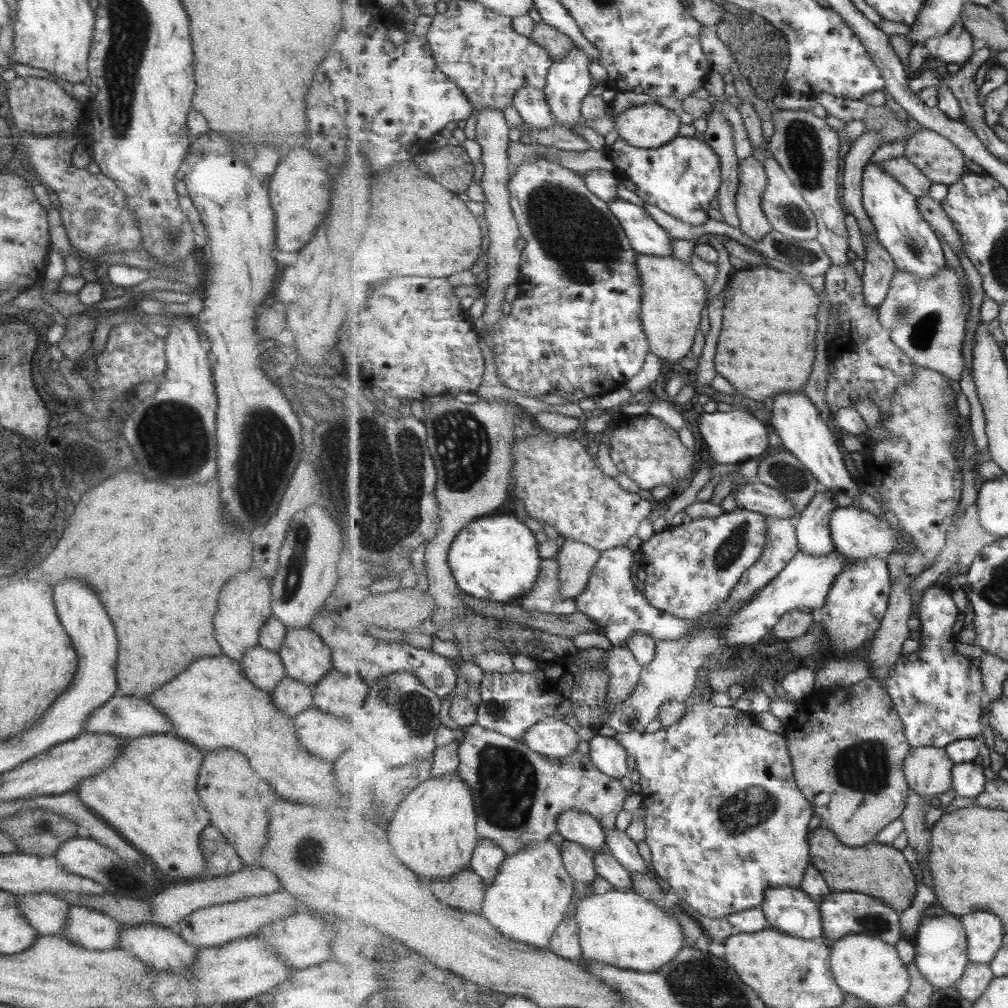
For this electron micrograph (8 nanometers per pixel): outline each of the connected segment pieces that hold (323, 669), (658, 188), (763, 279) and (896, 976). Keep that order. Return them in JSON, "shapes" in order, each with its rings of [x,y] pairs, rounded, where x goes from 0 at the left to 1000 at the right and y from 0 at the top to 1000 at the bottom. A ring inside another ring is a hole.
{"shapes":[[[[307,622],[285,624],[274,649],[285,672],[309,682],[329,664],[326,642]]],[[[671,135],[666,142],[654,147],[632,147],[613,136],[601,147],[614,173],[632,185],[631,192],[642,202],[669,214],[677,220],[693,224],[705,198],[714,189],[716,165],[710,148],[698,139]]],[[[761,263],[725,269],[718,284],[719,321],[709,351],[709,366],[738,393],[752,399],[767,396],[777,389],[796,389],[809,361],[811,310],[814,297],[800,275],[775,270]]],[[[842,927],[834,933],[827,934],[824,940],[825,966],[839,986],[874,999],[896,995],[904,980],[905,968],[902,966],[901,957],[894,952],[889,938],[880,937],[878,933],[860,927]]]]}

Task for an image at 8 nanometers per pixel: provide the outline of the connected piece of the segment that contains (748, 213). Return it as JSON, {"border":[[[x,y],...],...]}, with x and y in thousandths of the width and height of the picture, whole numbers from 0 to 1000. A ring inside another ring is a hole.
{"border":[[[748,154],[734,159],[734,188],[730,196],[735,218],[733,227],[749,240],[757,238],[768,227],[757,208],[757,193],[762,185],[760,171],[757,160]]]}

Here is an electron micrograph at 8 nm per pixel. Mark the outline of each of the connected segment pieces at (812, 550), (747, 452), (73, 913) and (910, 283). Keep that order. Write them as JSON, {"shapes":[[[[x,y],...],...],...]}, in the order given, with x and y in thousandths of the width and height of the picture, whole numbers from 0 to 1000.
{"shapes":[[[[817,484],[811,488],[793,514],[790,516],[790,528],[794,539],[794,548],[806,552],[821,552],[829,547],[825,534],[824,512],[830,505],[825,496],[826,486]]],[[[729,405],[722,409],[697,410],[692,417],[692,427],[702,443],[703,454],[711,460],[737,460],[745,454],[755,452],[763,444],[763,423],[759,423],[747,408]]],[[[68,899],[64,920],[59,930],[89,943],[118,940],[118,924],[123,919],[110,909],[86,899]]],[[[938,264],[926,276],[910,276],[906,270],[890,268],[878,300],[873,304],[873,319],[885,329],[885,336],[913,365],[934,369],[941,376],[953,377],[957,355],[957,333],[959,333],[959,313],[963,310],[963,294],[959,276],[951,279],[951,274],[942,264]]]]}

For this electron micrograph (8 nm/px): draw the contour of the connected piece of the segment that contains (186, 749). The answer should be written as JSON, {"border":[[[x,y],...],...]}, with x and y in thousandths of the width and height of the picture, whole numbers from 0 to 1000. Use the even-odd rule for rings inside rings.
{"border":[[[169,726],[126,732],[124,739],[120,741],[120,747],[108,759],[94,769],[78,774],[73,784],[80,797],[92,804],[94,809],[100,810],[106,817],[110,817],[112,823],[132,839],[136,839],[136,843],[148,849],[162,867],[176,873],[182,869],[188,873],[200,873],[203,851],[199,847],[197,826],[207,817],[207,808],[203,806],[195,788],[195,764],[199,761],[199,752],[203,748]]]}

